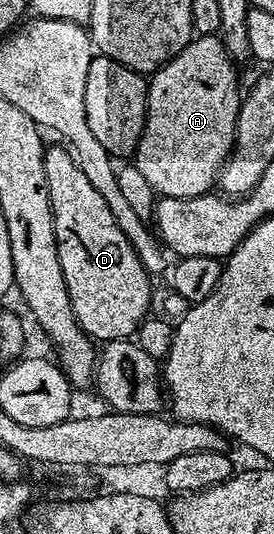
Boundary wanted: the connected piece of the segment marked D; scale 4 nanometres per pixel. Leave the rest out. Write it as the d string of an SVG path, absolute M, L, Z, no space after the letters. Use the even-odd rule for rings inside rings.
M65 145L46 146L44 176L48 176L60 272L64 272L68 300L78 327L98 344L117 338L133 339L138 325L151 313L151 274L142 267L140 257L116 224L104 197L92 188L84 172L80 172Z

